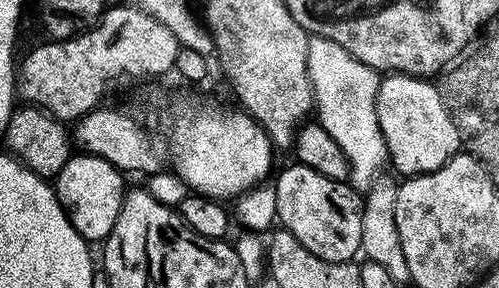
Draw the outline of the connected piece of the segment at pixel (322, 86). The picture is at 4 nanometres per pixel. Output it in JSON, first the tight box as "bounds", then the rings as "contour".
{"bounds":[308,35,388,186],"contour":[[[311,35],[308,74],[314,87],[316,117],[322,123],[321,131],[330,135],[346,155],[350,164],[349,179],[362,186],[377,181],[374,179],[381,174],[382,163],[385,165],[388,160],[386,143],[382,137],[380,122],[376,118],[379,73],[364,66],[364,62],[352,58],[352,54],[344,50],[344,46],[336,46],[336,42],[323,36]]]}

